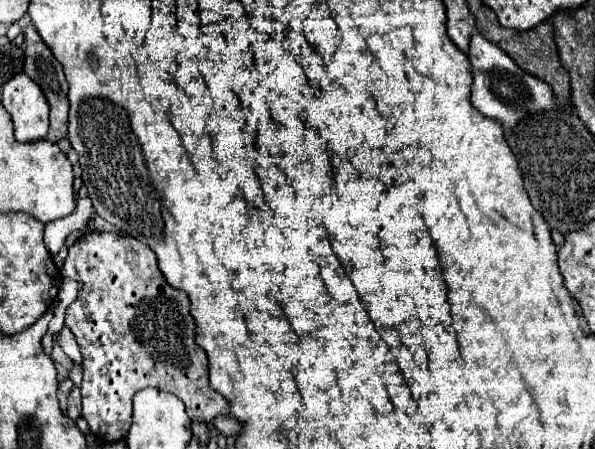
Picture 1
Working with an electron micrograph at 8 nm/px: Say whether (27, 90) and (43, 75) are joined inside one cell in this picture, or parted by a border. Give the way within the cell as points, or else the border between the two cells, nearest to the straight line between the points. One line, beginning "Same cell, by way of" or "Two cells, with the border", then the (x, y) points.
Two cells, with the border (24, 72), (38, 84), (38, 87), (41, 87), (50, 106), (50, 128), (46, 139)

